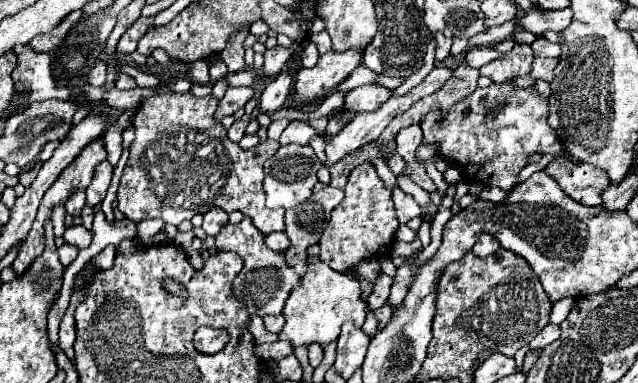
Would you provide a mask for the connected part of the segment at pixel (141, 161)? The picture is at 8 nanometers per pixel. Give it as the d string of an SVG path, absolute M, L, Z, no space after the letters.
M159 92L139 104L131 118L135 130L135 140L129 148L131 156L117 190L119 210L129 220L161 218L165 224L179 226L195 214L223 208L229 214L241 210L265 236L285 230L285 210L269 210L263 190L263 162L275 154L279 142L267 140L251 150L243 150L213 120L215 106L217 100L211 96L197 98L179 92Z

